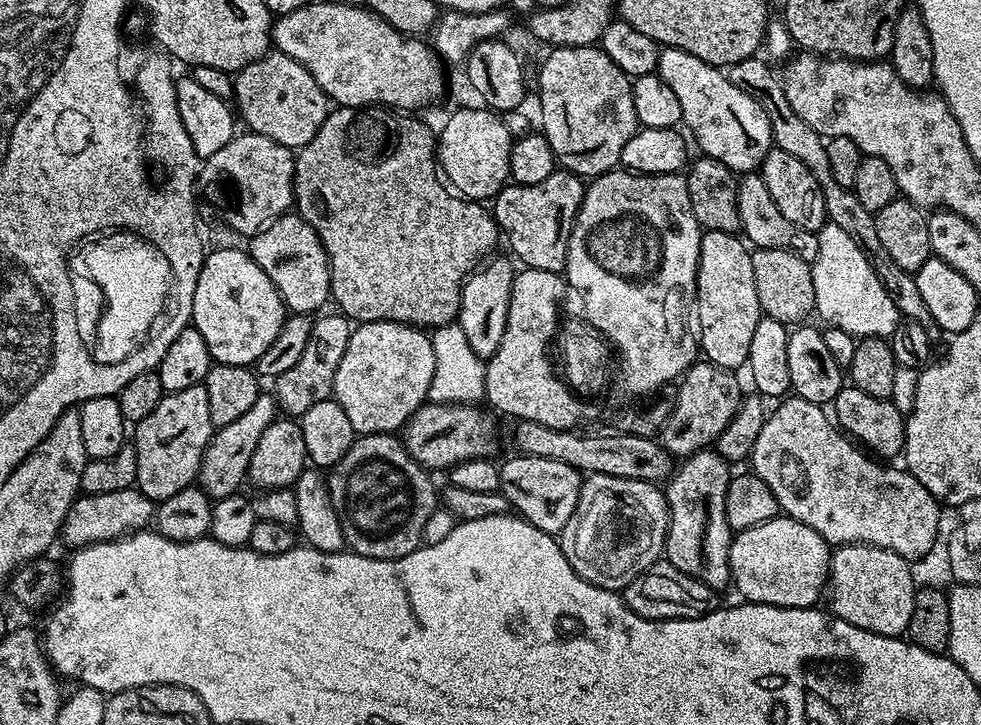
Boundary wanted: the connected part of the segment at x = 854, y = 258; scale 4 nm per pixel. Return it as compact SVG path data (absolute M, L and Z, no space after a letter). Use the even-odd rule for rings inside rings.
M825 223L817 233L819 238L818 258L812 262L814 278L815 311L829 328L837 328L857 338L891 338L901 320L890 294L878 282L878 274L870 266L866 254L842 230L842 226Z

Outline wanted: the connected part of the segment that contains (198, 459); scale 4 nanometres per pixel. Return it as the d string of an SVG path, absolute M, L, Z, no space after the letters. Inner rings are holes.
M203 384L165 394L158 406L154 406L154 410L134 428L134 447L138 454L135 487L143 496L161 502L191 485L199 477L204 447L210 442L213 431L210 402Z

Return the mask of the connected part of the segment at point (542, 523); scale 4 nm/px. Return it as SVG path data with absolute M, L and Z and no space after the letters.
M512 454L508 461L500 464L500 486L509 505L538 530L560 534L572 522L576 513L582 473L566 466L566 462L554 462L554 458L534 458Z

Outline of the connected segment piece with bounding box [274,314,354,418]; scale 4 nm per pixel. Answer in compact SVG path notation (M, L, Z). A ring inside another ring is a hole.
M343 314L324 315L317 315L313 319L310 339L306 342L302 358L298 358L298 363L291 370L286 370L286 374L277 376L274 380L274 395L279 411L292 418L304 416L306 410L310 410L310 406L315 406L332 396L334 374L338 374L338 362L342 362L342 354L346 354L346 342L350 342L353 321Z

